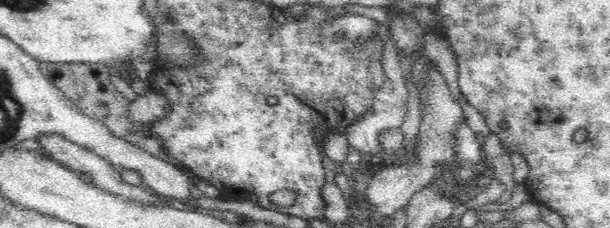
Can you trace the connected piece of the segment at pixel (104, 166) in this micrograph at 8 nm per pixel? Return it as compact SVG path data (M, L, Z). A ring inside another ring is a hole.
M48 134L48 136L40 136L35 139L40 144L42 150L52 155L52 160L56 161L64 167L68 167L73 171L77 171L79 174L85 173L92 177L94 186L102 188L113 194L125 197L126 199L132 199L134 201L140 201L144 204L156 205L160 201L160 197L155 196L154 192L151 192L148 188L143 185L130 185L126 183L120 173L112 167L110 162L102 159L98 154L95 154L92 150L87 147L69 142L62 136L56 136L55 134Z

